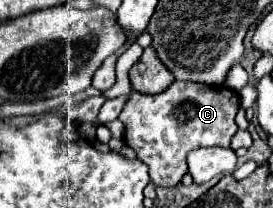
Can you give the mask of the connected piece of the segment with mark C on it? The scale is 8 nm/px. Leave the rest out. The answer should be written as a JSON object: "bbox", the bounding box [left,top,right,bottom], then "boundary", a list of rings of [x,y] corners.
{"bbox":[119,80,239,186],"boundary":[[[175,80],[167,90],[161,94],[145,96],[139,92],[131,92],[129,102],[119,114],[119,120],[125,124],[123,142],[135,150],[137,158],[149,166],[149,178],[155,186],[177,186],[185,174],[185,156],[187,152],[201,148],[201,146],[221,146],[229,148],[233,134],[237,132],[235,114],[239,110],[239,94],[219,86],[211,88],[207,84],[195,84],[195,82],[179,82]]]}

